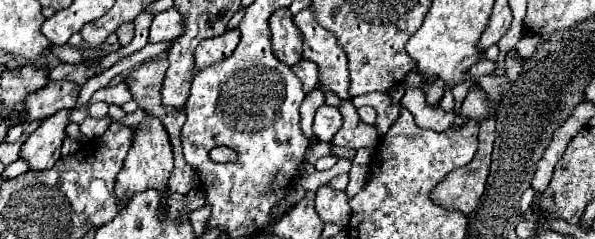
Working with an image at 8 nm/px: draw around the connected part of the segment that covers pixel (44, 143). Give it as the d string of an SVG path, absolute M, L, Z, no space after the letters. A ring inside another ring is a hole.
M61 110L43 120L43 124L25 140L21 158L29 164L29 170L49 170L61 158L61 142L65 138L65 126L69 122L69 110Z

